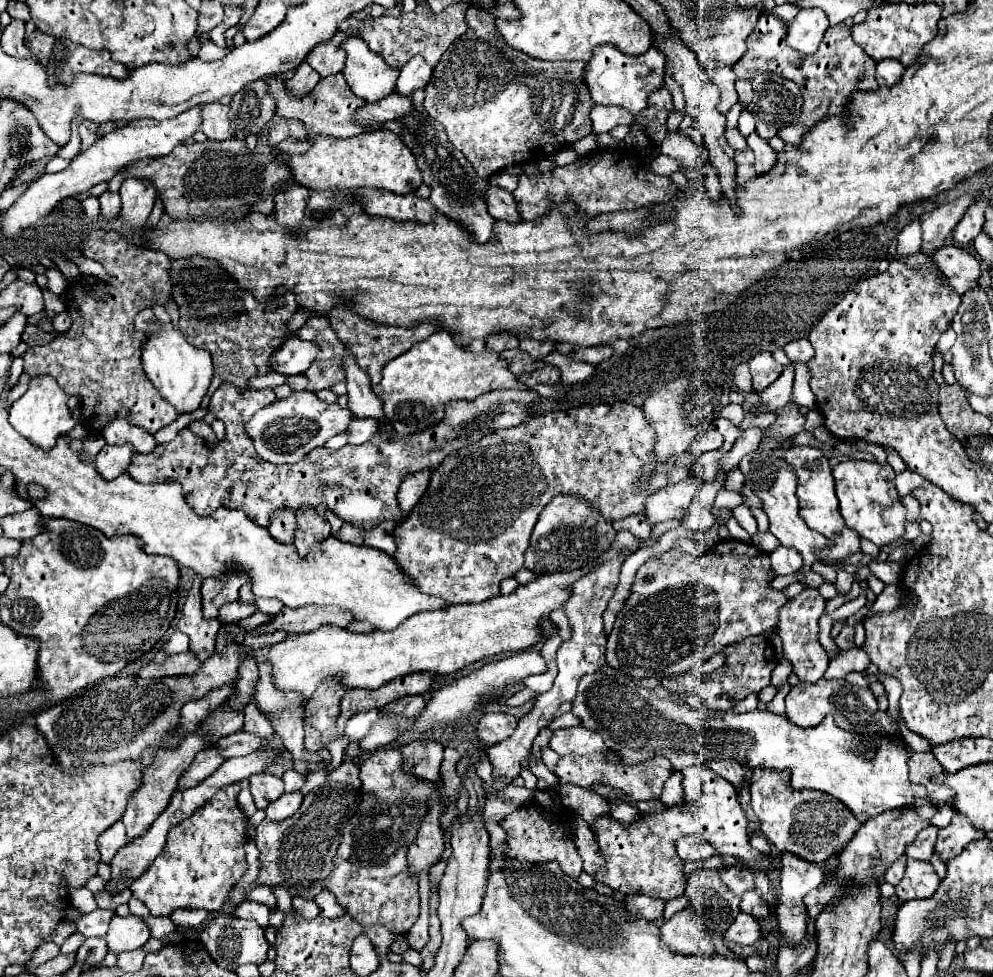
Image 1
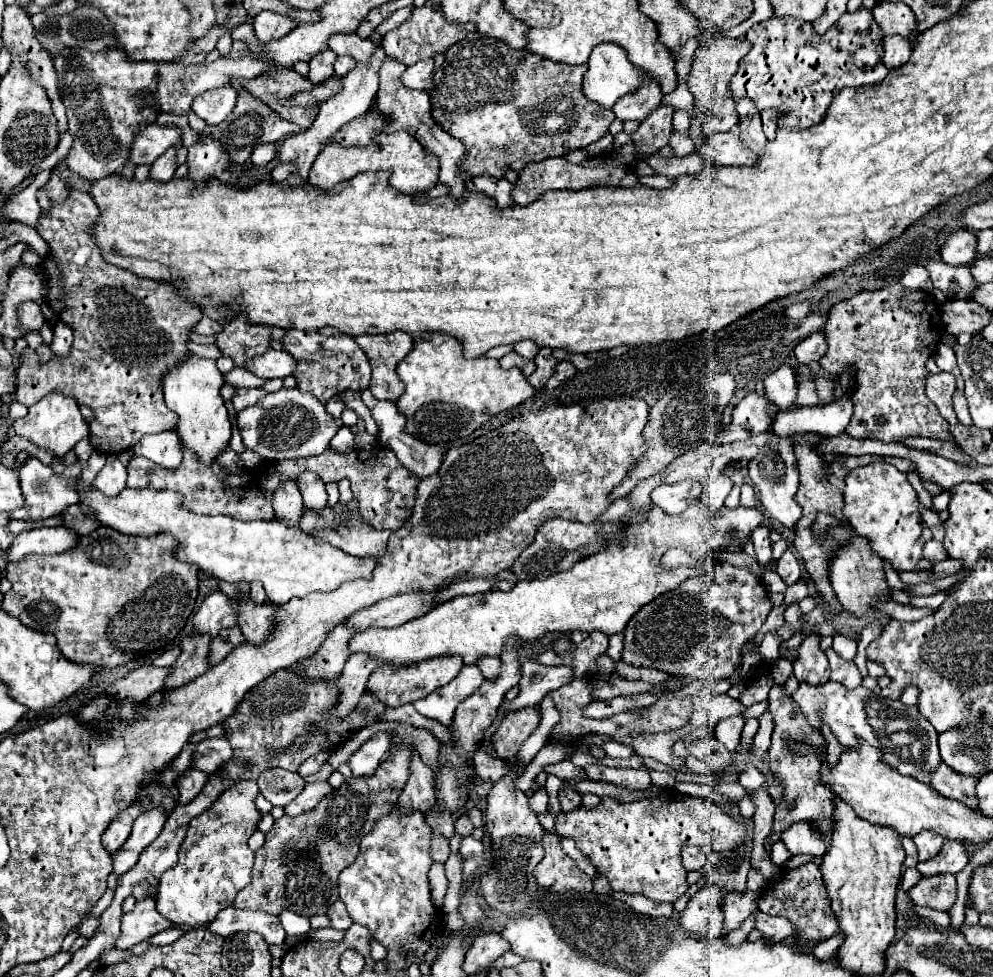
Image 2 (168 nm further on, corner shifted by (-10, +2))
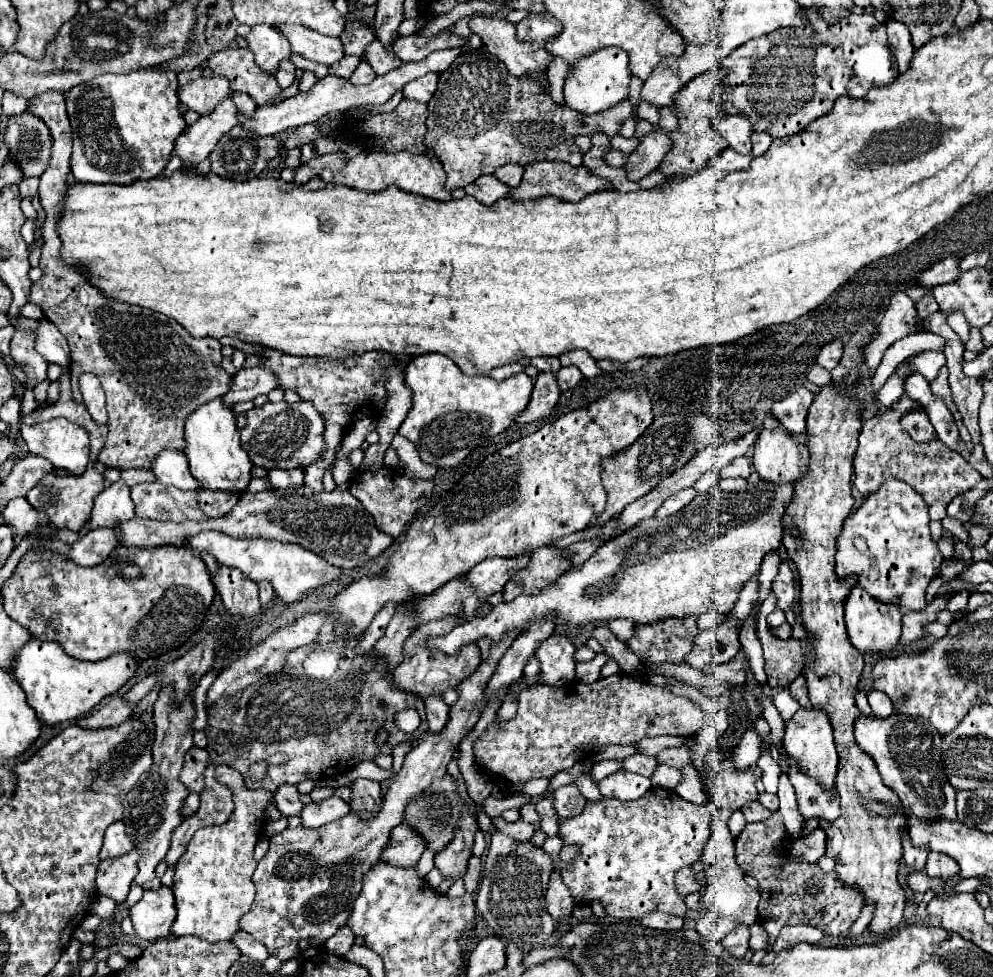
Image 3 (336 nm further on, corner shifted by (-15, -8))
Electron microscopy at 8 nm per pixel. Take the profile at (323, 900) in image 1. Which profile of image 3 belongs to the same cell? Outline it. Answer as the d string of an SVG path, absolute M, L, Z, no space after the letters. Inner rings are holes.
M342 927L336 935L332 935L326 941L326 949L340 957L344 957L352 949L352 945L354 945L354 933L350 931L350 927Z

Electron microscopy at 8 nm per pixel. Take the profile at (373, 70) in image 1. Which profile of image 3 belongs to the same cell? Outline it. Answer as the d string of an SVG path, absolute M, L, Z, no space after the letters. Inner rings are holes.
M274 25L274 29L284 33L292 53L302 55L304 59L332 65L344 57L344 49L338 37L320 35L304 25Z

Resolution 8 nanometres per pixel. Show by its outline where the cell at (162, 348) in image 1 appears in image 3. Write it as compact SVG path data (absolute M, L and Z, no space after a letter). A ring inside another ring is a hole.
M214 399L198 407L186 419L186 457L190 463L190 473L200 483L200 487L210 491L226 491L242 495L252 479L252 461L240 445L240 435L236 429L236 417L222 399Z

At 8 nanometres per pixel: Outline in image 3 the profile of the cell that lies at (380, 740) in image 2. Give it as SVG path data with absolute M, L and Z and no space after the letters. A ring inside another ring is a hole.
M370 779L354 781L350 807L362 821L376 817L376 813L380 811L380 803L382 803L382 793L376 781L370 781Z

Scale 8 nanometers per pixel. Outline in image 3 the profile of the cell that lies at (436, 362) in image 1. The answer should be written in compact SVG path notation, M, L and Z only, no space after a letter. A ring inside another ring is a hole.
M442 353L412 357L404 371L404 383L412 389L412 407L398 433L416 445L424 463L436 467L460 465L488 437L506 431L528 405L534 387L534 381L526 373L504 381L494 381L488 375L468 377Z

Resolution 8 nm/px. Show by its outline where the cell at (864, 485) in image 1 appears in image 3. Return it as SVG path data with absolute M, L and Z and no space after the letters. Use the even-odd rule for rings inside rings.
M900 479L884 481L880 491L868 495L862 507L844 521L840 539L836 539L838 579L854 575L858 579L858 585L864 587L864 591L868 591L868 595L872 595L874 599L882 603L896 603L902 611L922 611L926 607L926 587L940 573L940 565L944 561L942 553L932 541L928 523L928 505L924 503L924 497L920 493L912 491L912 487L908 487L908 483Z

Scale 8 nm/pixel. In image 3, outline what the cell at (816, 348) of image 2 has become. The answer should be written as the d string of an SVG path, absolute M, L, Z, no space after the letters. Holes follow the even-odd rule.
M830 341L830 343L826 343L826 345L820 349L820 353L818 353L818 357L816 357L816 363L818 363L820 367L832 371L832 369L838 365L842 353L844 353L842 341Z

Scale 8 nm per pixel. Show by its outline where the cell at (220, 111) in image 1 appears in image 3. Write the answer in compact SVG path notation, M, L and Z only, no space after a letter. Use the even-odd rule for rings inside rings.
M210 75L210 77L198 77L190 81L184 87L178 87L178 99L192 111L198 111L200 115L208 115L220 101L224 101L230 93L228 79L222 75Z

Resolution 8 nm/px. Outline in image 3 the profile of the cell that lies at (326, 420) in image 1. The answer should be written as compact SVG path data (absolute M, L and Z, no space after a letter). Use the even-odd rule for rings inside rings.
M298 401L294 405L280 403L264 403L262 407L254 407L236 417L236 427L240 433L240 441L244 451L248 453L254 465L264 469L292 469L292 467L308 467L316 463L324 453L324 419L316 413L312 403Z

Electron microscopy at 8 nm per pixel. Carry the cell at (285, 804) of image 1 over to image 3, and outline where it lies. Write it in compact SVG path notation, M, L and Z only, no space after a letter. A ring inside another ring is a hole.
M328 797L326 801L320 803L310 803L302 809L302 827L322 827L330 821L342 819L344 815L350 813L350 805L342 801L340 797Z

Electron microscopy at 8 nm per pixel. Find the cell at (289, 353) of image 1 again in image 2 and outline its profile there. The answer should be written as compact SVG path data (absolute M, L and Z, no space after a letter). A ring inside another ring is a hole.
M269 349L267 353L251 359L245 369L249 369L251 373L265 377L265 379L285 379L287 375L291 375L295 371L295 357L291 357L287 351L275 351Z

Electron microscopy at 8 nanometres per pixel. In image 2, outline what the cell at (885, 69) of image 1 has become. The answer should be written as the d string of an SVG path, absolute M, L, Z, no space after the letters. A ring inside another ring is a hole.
M885 37L883 39L883 65L887 69L899 69L911 57L911 45L903 37Z

